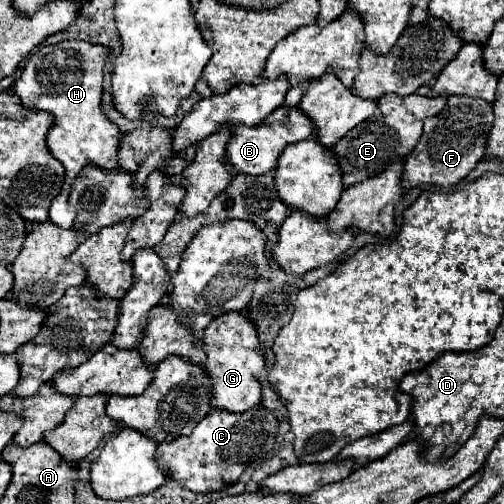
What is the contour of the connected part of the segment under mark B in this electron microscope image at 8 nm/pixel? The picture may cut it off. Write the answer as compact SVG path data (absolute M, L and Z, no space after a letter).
M278 107L274 113L270 113L270 117L266 117L266 121L262 121L262 125L258 125L258 129L246 129L246 125L234 127L232 137L226 145L224 163L232 165L236 175L238 173L264 175L274 169L274 163L278 163L282 149L286 149L288 145L292 145L296 141L310 139L312 135L314 135L314 125L310 125L310 121L306 121L306 117L302 117L302 113L298 113L298 107L294 107L294 109Z

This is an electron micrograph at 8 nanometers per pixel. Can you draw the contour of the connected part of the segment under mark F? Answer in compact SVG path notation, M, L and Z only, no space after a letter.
M448 97L444 109L424 121L424 133L404 161L402 187L412 189L424 183L448 187L460 183L482 159L492 119L492 103L472 97Z

